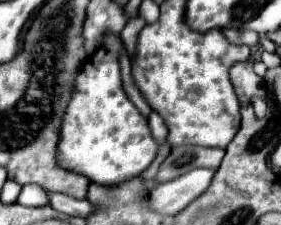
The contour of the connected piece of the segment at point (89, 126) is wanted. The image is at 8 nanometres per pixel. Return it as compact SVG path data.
M107 37L105 45L83 63L61 119L61 141L57 141L57 165L79 171L99 185L115 185L137 177L157 155L157 143L149 133L147 119L123 93L117 61L121 47L123 41L119 37Z

